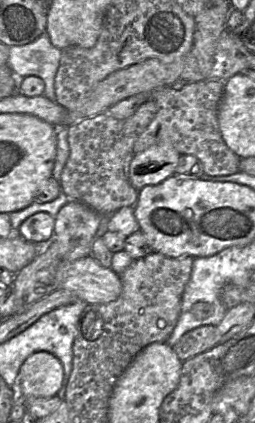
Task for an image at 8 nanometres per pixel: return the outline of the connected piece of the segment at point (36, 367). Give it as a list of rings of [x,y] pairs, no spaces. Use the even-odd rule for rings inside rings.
[[[34,352],[19,369],[16,390],[21,398],[50,398],[57,396],[63,378],[63,365],[54,354]]]

